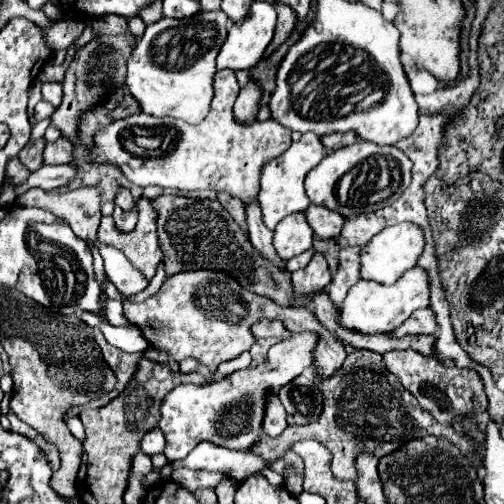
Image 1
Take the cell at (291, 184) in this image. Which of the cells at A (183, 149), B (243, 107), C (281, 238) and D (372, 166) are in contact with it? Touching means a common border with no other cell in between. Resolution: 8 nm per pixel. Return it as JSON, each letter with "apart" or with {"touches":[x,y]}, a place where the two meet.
{"A":{"touches":[266,164]},"B":"apart","C":{"touches":[286,216]},"D":{"touches":[307,173]}}

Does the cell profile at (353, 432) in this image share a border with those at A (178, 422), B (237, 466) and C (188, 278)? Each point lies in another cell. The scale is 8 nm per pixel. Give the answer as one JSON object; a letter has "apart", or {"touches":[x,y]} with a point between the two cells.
{"A":{"touches":[257,443]},"B":{"touches":[261,457]},"C":{"touches":[329,376]}}

